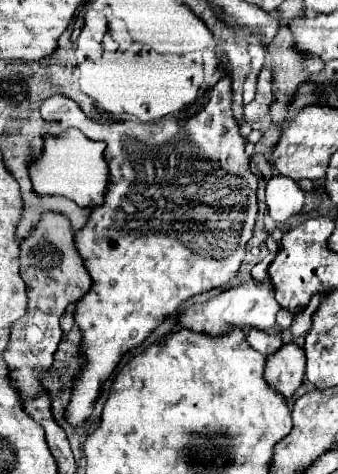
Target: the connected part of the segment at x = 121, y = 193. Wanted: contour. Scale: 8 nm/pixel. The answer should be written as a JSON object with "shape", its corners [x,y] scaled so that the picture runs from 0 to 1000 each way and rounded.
{"shape":[[[657,162],[639,184],[627,188],[621,196],[621,213],[615,222],[604,226],[604,234],[592,234],[586,243],[538,255],[538,264],[527,264],[527,251],[515,247],[485,247],[462,259],[420,259],[420,255],[325,255],[325,259],[290,259],[290,268],[278,259],[260,259],[272,264],[266,272],[284,272],[272,276],[272,293],[296,293],[314,302],[314,319],[308,319],[308,331],[314,331],[314,344],[320,344],[320,357],[325,357],[325,382],[320,382],[320,399],[314,399],[314,411],[308,411],[308,432],[296,437],[278,437],[266,445],[266,462],[260,470],[225,487],[225,525],[237,530],[249,555],[254,555],[254,568],[272,584],[272,605],[266,614],[237,627],[225,635],[225,660],[219,660],[219,677],[225,686],[237,690],[243,698],[243,724],[237,724],[237,753],[243,753],[243,778],[231,783],[231,791],[219,795],[219,808],[213,808],[213,838],[207,838],[207,850],[195,859],[195,888],[213,897],[213,901],[237,901],[272,871],[272,859],[278,859],[278,846],[290,838],[290,825],[296,825],[296,808],[308,808],[331,783],[343,778],[349,762],[361,757],[361,749],[396,732],[408,732],[497,665],[521,660],[527,648],[556,635],[562,627],[574,622],[592,622],[604,614],[621,614],[633,605],[657,605],[669,601],[704,572],[716,546],[722,546],[722,521],[734,513],[734,504],[746,500],[746,483],[751,483],[751,466],[757,466],[757,449],[763,449],[763,437],[757,437],[757,390],[763,390],[763,378],[740,365],[740,348],[734,348],[734,331],[722,323],[722,293],[710,285],[710,268],[704,259],[692,255],[692,243],[686,243],[686,230],[680,230],[680,209],[686,205],[686,188],[680,188],[680,167],[675,162]]]}

